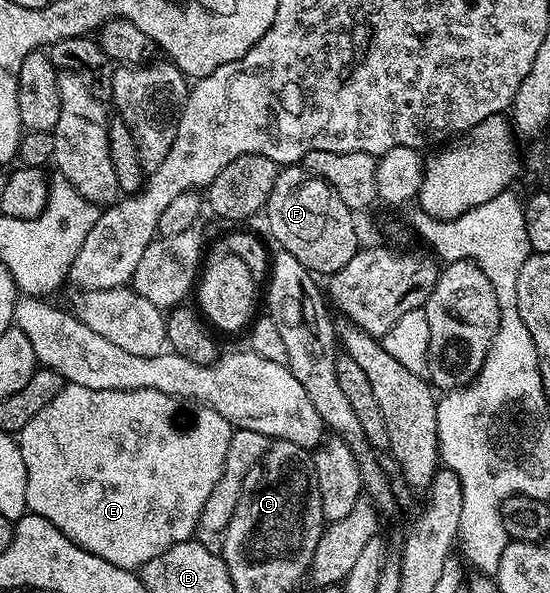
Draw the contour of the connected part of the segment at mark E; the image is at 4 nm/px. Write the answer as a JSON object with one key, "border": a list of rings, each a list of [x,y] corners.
{"border":[[[67,384],[61,394],[57,394],[57,398],[53,398],[53,402],[49,402],[49,406],[42,408],[38,414],[33,414],[32,420],[17,434],[21,456],[25,460],[25,473],[28,475],[25,489],[27,512],[45,518],[53,526],[57,526],[57,530],[61,530],[61,534],[65,534],[65,538],[72,540],[78,548],[105,558],[105,562],[113,562],[113,566],[142,569],[145,562],[194,537],[201,506],[205,506],[205,498],[213,494],[213,486],[217,486],[223,473],[232,431],[233,425],[221,418],[221,414],[217,414],[217,410],[209,405],[180,400],[177,396],[161,394],[161,390],[91,390],[89,386]]]}

